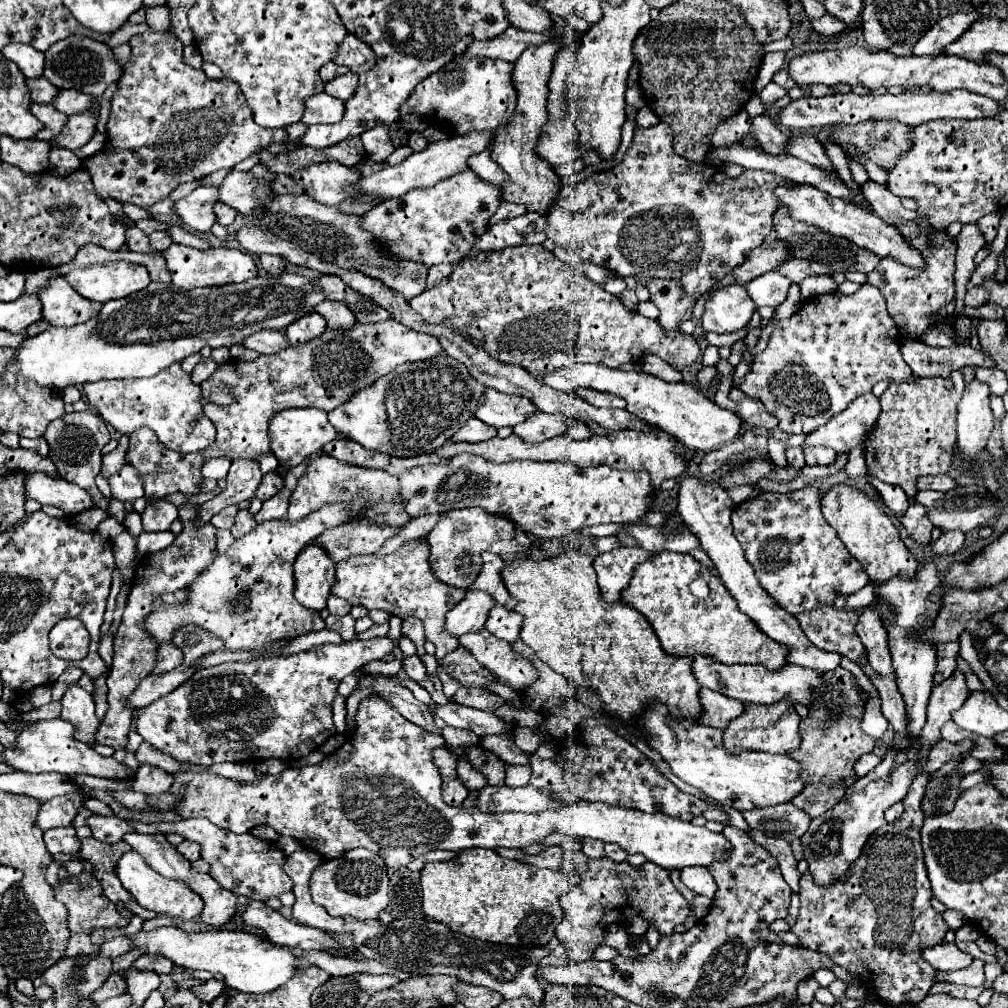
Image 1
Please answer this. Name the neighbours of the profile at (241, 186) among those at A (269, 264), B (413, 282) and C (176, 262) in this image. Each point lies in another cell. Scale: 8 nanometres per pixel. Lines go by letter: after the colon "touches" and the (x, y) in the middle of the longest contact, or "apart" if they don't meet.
A: apart
B: touches (261, 203)
C: apart

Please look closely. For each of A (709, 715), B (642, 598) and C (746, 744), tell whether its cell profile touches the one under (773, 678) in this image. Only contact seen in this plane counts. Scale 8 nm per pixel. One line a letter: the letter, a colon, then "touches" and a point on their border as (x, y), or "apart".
A: touches (723, 694)
B: touches (739, 663)
C: touches (771, 703)

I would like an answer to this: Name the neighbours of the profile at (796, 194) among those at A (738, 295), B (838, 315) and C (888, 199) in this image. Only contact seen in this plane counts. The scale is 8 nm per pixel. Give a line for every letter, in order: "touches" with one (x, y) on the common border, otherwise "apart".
A: apart
B: apart
C: touches (883, 219)

